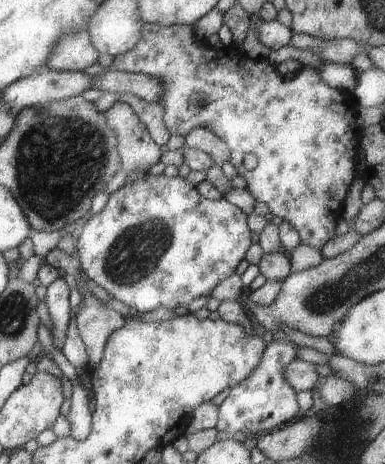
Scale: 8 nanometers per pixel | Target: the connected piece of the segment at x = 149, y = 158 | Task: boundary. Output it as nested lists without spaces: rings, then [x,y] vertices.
[[[116,101],[104,112],[105,118],[116,134],[116,147],[120,158],[119,170],[107,183],[105,192],[115,192],[125,177],[135,168],[149,168],[159,160],[162,151],[159,145],[149,137],[147,129],[129,103]]]

